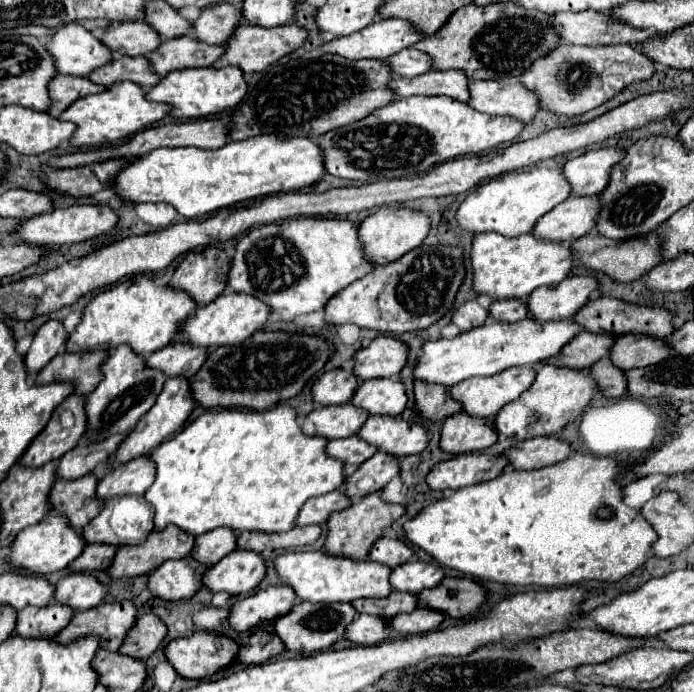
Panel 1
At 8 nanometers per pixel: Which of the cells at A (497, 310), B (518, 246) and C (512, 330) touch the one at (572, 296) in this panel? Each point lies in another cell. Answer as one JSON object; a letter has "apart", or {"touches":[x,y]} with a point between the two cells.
{"A":{"touches":[527,308]},"B":{"touches":[548,285]},"C":{"touches":[549,320]}}

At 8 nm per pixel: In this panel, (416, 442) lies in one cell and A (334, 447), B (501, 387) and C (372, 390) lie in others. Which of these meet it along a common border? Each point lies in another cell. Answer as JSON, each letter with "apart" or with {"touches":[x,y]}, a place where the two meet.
{"A":{"touches":[368,442]},"B":"apart","C":{"touches":[385,415]}}

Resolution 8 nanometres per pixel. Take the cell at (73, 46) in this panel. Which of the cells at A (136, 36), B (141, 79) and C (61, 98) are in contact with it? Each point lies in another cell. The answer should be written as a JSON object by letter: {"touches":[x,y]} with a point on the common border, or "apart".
{"A":{"touches":[106,47]},"B":{"touches":[99,66]},"C":{"touches":[71,75]}}

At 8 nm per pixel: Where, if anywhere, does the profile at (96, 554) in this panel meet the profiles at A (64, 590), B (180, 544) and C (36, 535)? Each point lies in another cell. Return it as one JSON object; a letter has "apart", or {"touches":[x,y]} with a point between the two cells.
{"A":{"touches":[81,571]},"B":{"touches":[113,558]},"C":{"touches":[78,555]}}

